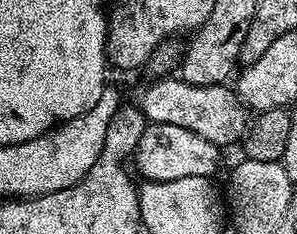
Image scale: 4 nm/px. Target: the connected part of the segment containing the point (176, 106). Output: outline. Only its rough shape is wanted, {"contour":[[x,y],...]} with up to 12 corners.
{"contour":[[148,82],[146,122],[218,147],[242,140],[247,106],[228,84]]}

